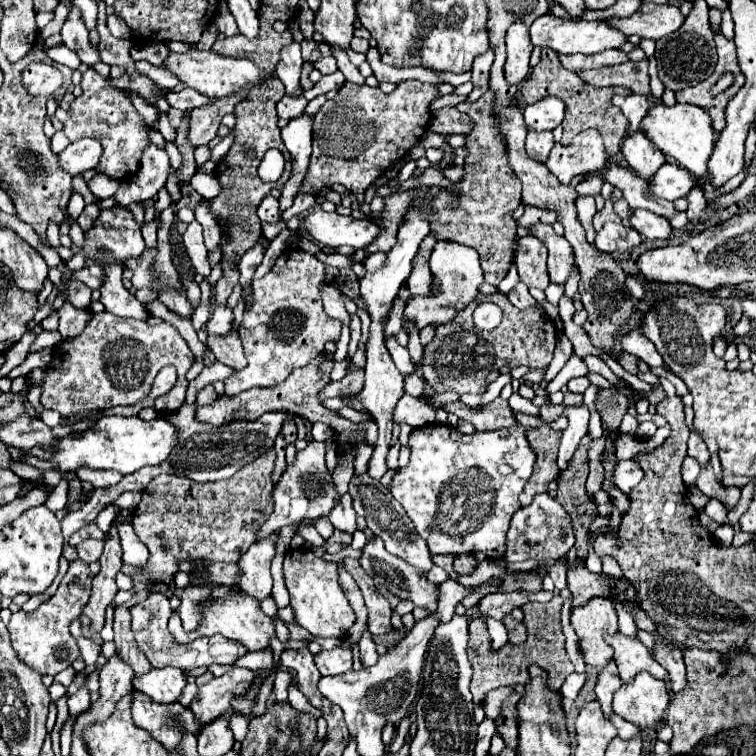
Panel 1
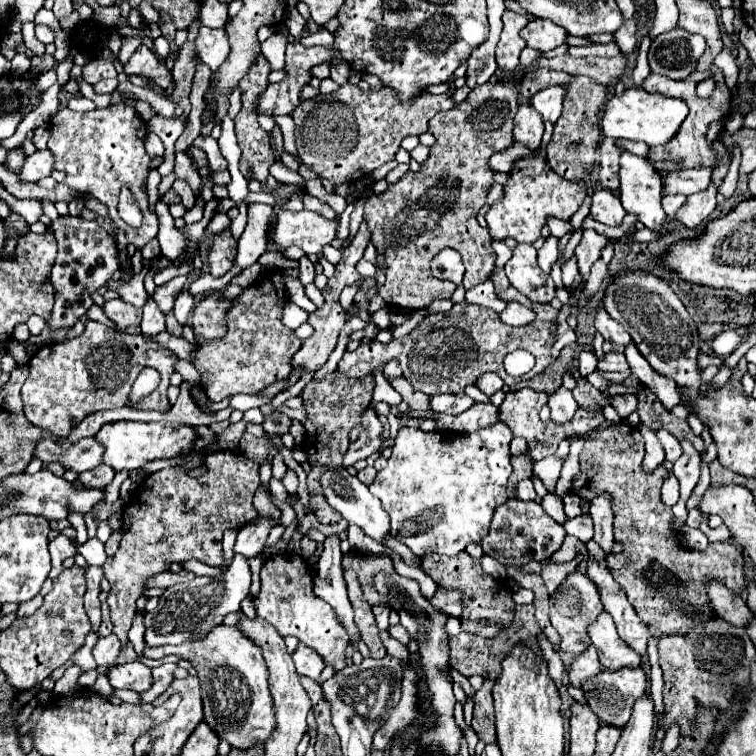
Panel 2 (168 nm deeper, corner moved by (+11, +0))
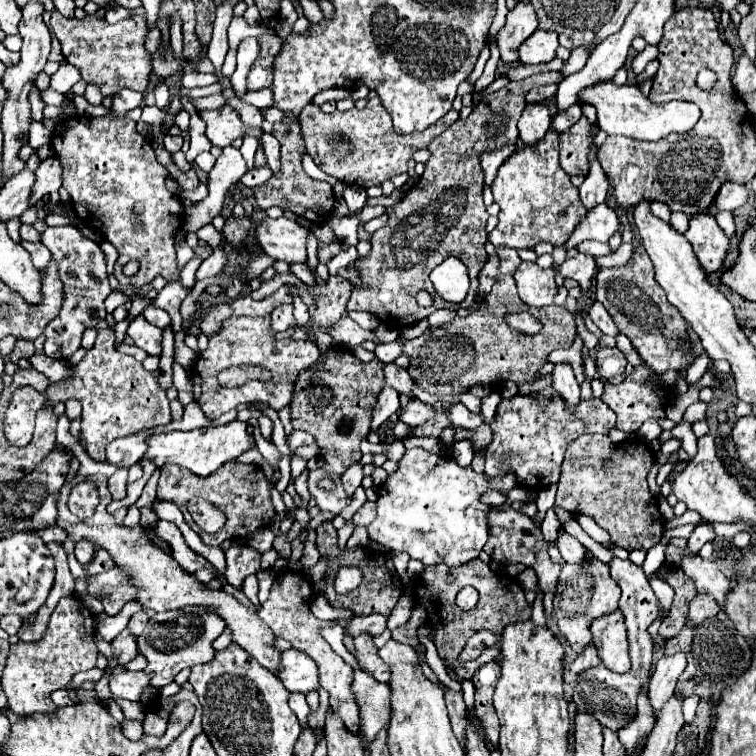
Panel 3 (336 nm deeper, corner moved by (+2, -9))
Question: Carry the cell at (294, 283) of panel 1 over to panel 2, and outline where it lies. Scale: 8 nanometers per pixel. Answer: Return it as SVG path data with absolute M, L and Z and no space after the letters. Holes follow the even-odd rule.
M273 271L273 281L271 275L267 275L239 295L237 305L227 313L225 337L197 345L193 367L199 371L201 387L211 401L223 401L237 393L261 393L271 383L289 377L291 359L303 341L281 323L285 301L281 271ZM271 283L275 293L271 293Z

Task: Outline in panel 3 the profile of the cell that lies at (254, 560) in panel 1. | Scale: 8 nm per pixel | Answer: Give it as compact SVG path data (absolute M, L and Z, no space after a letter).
M186 606L186 610L168 610L160 612L148 620L146 630L138 638L138 650L148 658L146 674L152 676L152 686L162 688L174 680L174 676L188 666L204 664L214 658L216 650L212 642L224 632L226 622L218 618L214 612L202 610L202 606Z

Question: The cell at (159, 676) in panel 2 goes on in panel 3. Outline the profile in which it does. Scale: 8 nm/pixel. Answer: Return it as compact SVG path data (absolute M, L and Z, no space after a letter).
M128 718L122 722L122 730L124 730L124 734L126 734L130 740L138 740L138 738L142 738L142 734L144 734L142 722L138 722L138 720L128 720Z

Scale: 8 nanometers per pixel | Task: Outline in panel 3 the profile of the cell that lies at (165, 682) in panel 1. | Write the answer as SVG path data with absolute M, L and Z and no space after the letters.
M144 670L110 674L110 692L114 698L140 700L146 686L150 686L150 676Z

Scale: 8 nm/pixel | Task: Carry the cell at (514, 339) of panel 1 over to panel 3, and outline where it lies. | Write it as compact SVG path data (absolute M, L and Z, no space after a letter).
M498 248L498 258L500 258L500 274L497 276L490 296L486 298L486 306L480 310L470 312L464 318L454 318L446 322L442 328L428 328L420 338L410 340L410 346L404 346L404 354L410 356L410 376L416 382L420 390L426 390L434 396L446 396L446 394L462 394L474 384L486 384L486 386L498 386L502 382L516 382L516 384L532 384L536 380L536 374L540 372L542 366L548 364L548 354L556 348L570 348L576 340L576 322L574 316L556 304L544 306L544 308L534 308L534 318L538 318L544 326L538 334L526 336L520 332L514 332L508 328L504 322L504 314L508 312L526 312L530 310L524 302L521 302L514 279L514 270L522 264L518 252L514 248Z

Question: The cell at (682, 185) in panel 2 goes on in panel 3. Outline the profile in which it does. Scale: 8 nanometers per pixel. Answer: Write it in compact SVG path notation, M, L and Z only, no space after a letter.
M726 182L718 190L718 198L714 198L714 208L716 210L736 210L746 200L748 200L748 188L746 186L740 186L740 184L734 184L734 182Z

